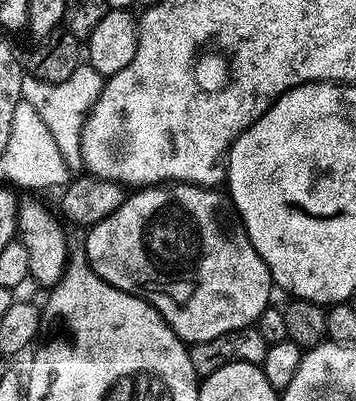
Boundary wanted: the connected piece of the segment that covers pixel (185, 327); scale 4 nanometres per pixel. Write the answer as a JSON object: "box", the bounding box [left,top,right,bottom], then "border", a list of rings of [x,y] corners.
{"box":[84,182,274,345],"border":[[[165,182],[141,187],[139,190],[133,191],[136,192],[133,196],[132,193],[125,195],[122,206],[118,206],[118,210],[114,210],[114,214],[102,218],[102,222],[91,225],[87,229],[88,236],[86,235],[84,240],[88,265],[103,280],[110,282],[110,286],[134,294],[138,298],[145,300],[150,306],[154,306],[154,310],[158,310],[158,314],[162,319],[172,327],[174,334],[189,345],[206,342],[210,338],[218,338],[218,334],[226,334],[230,330],[255,325],[262,313],[270,306],[271,300],[268,299],[271,298],[272,292],[274,293],[270,270],[266,266],[266,262],[262,262],[258,250],[254,250],[254,246],[244,229],[244,223],[240,221],[240,216],[236,212],[236,207],[232,205],[231,199],[223,191],[220,191],[221,193],[215,192],[212,188],[215,187],[205,186],[200,182]]]}

